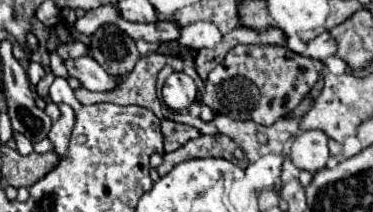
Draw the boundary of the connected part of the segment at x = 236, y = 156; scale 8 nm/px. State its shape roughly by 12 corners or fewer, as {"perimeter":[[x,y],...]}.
{"perimeter":[[201,135],[177,151],[165,153],[157,173],[199,157],[223,157],[247,167],[231,137]]}

